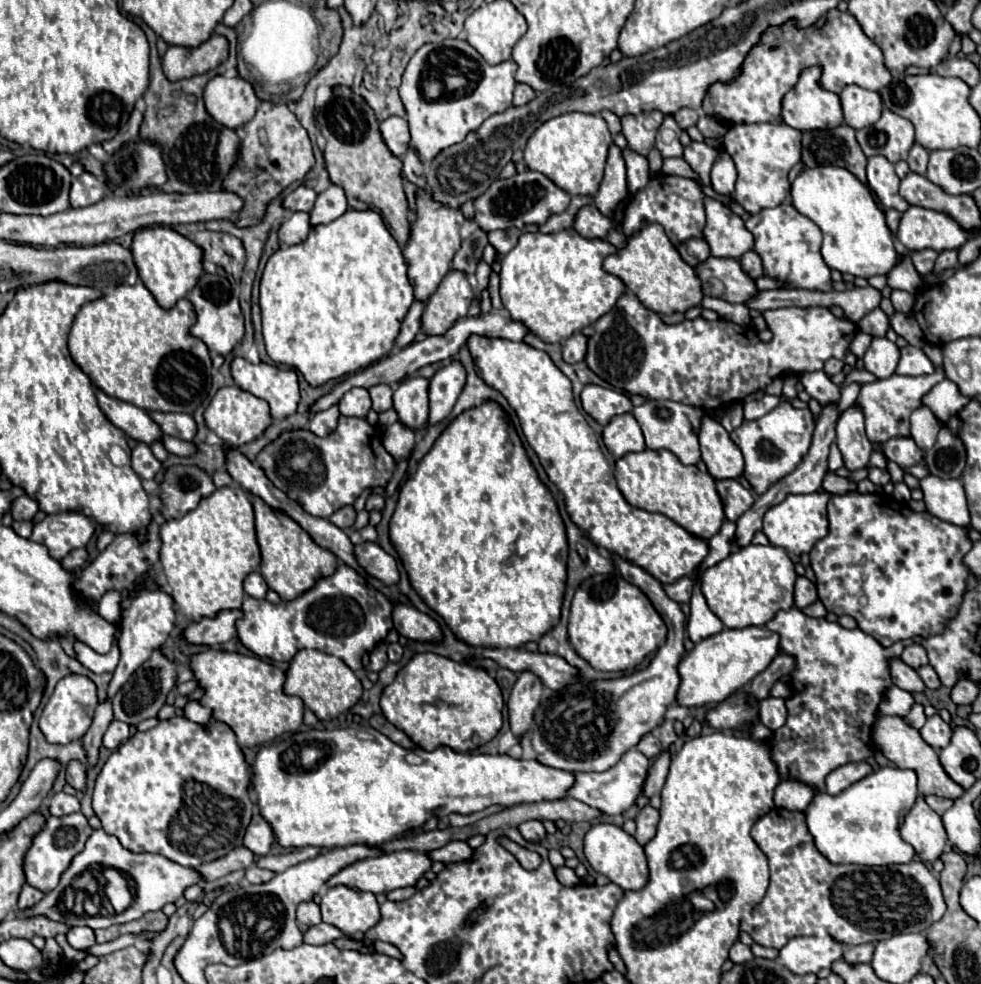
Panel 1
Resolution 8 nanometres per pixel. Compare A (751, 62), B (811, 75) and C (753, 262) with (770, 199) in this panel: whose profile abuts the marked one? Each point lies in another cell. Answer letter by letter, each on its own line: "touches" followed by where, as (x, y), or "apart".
A: touches (755, 122)
B: touches (791, 127)
C: apart

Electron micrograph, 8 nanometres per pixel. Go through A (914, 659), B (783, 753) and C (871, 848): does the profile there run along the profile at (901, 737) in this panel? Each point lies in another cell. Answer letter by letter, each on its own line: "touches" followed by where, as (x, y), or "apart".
A: apart
B: touches (872, 735)
C: touches (914, 772)

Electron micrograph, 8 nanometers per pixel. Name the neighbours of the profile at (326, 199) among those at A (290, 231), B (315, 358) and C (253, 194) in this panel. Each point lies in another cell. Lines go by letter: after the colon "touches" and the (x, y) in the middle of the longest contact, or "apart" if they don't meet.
A: touches (309, 220)
B: touches (331, 220)
C: apart

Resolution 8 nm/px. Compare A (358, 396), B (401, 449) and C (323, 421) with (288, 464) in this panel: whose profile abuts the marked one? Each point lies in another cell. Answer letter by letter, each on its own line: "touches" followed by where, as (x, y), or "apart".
A: touches (352, 416)
B: touches (384, 445)
C: touches (327, 434)

